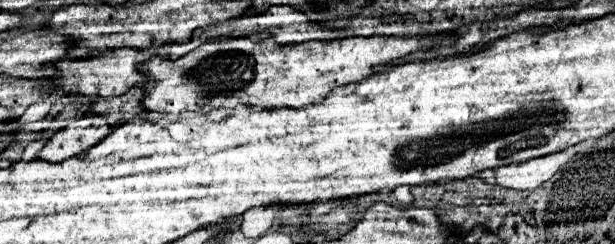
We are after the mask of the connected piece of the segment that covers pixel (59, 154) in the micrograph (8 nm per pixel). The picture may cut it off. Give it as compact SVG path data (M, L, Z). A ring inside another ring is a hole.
M84 114L80 118L80 126L62 128L54 132L52 140L46 142L38 158L48 162L62 162L76 154L84 154L84 150L90 150L92 146L96 146L96 142L106 138L112 132L112 128L114 126L106 122L106 116Z

